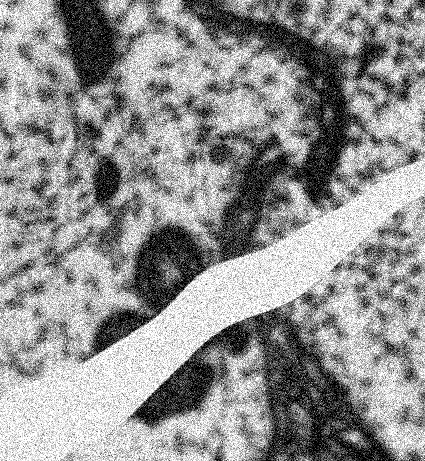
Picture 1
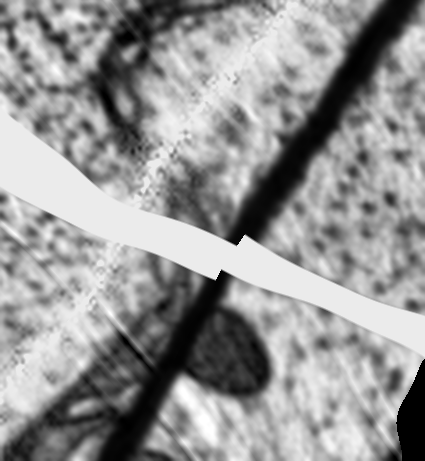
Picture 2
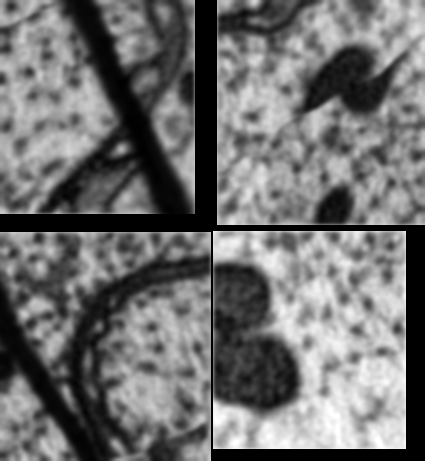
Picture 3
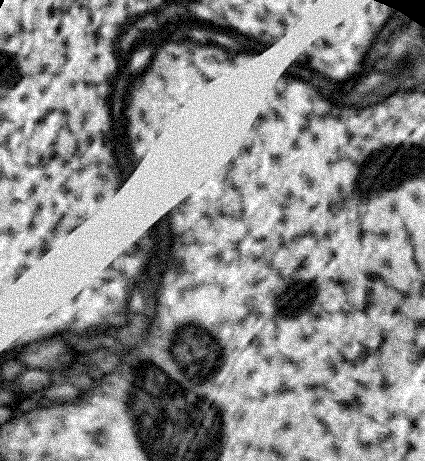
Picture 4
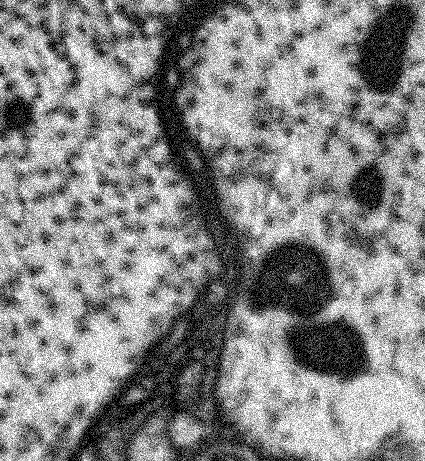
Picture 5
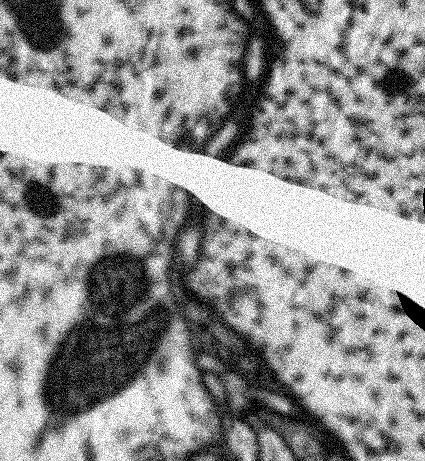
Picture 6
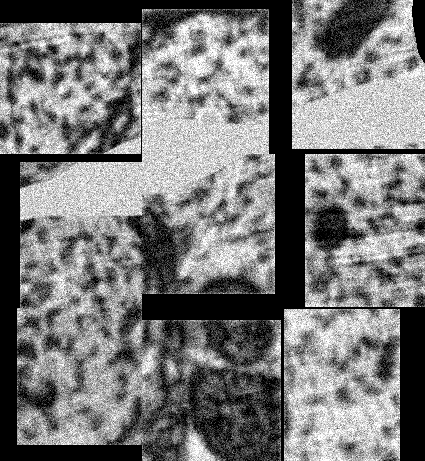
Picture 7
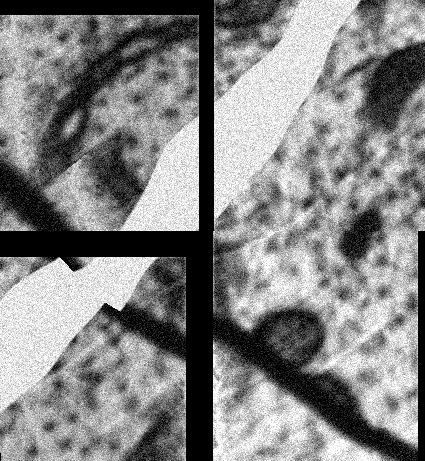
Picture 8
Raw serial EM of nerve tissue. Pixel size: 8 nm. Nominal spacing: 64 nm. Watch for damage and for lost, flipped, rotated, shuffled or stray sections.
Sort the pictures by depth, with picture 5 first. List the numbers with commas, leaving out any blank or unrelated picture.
5, 1, 3, 6, 2, 8, 4, 7

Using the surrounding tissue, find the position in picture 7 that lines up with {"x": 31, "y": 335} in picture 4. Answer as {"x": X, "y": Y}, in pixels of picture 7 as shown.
{"x": 119, "y": 431}

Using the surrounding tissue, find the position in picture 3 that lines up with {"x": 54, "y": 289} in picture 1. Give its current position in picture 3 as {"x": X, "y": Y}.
{"x": 338, "y": 331}

